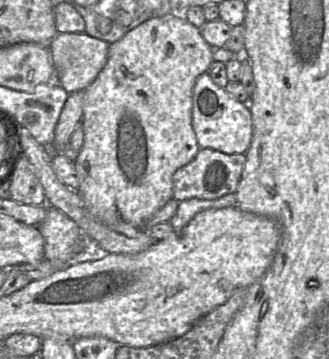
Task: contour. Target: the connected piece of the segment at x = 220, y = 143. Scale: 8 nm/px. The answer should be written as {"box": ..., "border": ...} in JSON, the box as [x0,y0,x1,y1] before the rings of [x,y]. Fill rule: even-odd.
{"box":[192,72,253,154],"border":[[[208,72],[201,74],[193,87],[192,128],[197,143],[202,149],[211,149],[225,154],[246,154],[252,137],[253,125],[249,103],[233,99],[223,88],[218,87]]]}

